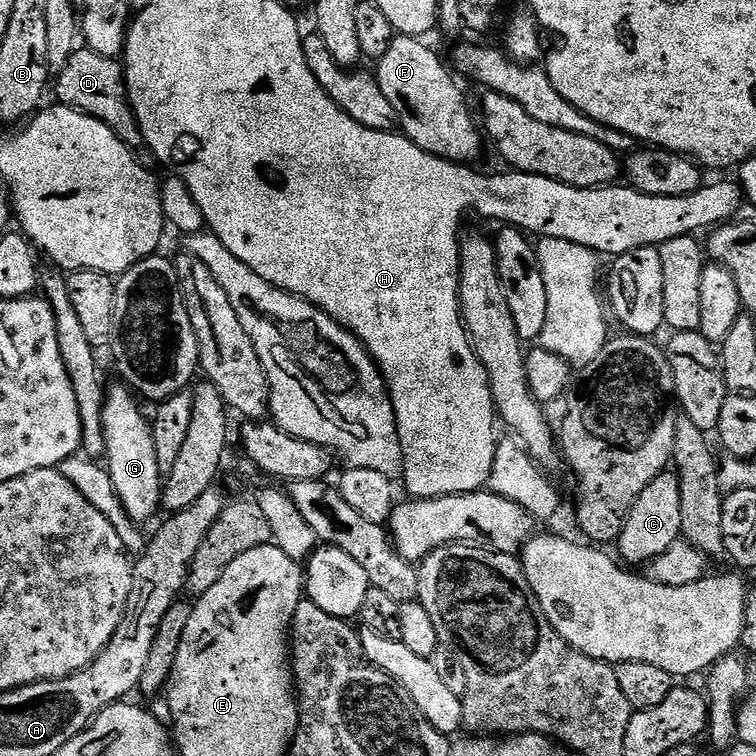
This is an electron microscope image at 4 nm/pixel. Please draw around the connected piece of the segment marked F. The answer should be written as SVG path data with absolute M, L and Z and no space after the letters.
M397 34L390 42L390 50L375 61L376 81L378 86L382 86L382 94L386 94L390 106L394 106L399 131L414 142L414 146L449 160L453 166L471 165L471 160L480 156L481 133L478 128L476 133L472 125L463 90L456 85L447 66L436 57L435 50L427 48L424 43L423 39L415 36Z

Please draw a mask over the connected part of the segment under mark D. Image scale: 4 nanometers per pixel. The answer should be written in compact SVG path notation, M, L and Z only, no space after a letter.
M86 46L77 47L74 54L70 54L70 62L62 66L62 70L55 73L54 92L61 105L73 108L90 118L98 118L122 141L126 147L140 150L145 147L144 135L136 121L132 104L128 101L128 83L124 81L124 65L117 58L106 58L102 54L94 54Z

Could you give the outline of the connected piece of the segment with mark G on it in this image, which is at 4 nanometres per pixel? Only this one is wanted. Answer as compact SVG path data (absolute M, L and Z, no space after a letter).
M116 382L112 389L109 387L105 391L102 422L106 438L106 469L114 490L126 514L134 521L143 522L156 511L161 511L162 473L158 466L158 454L154 454L152 425L146 412L144 416L139 403L141 401L123 383Z

